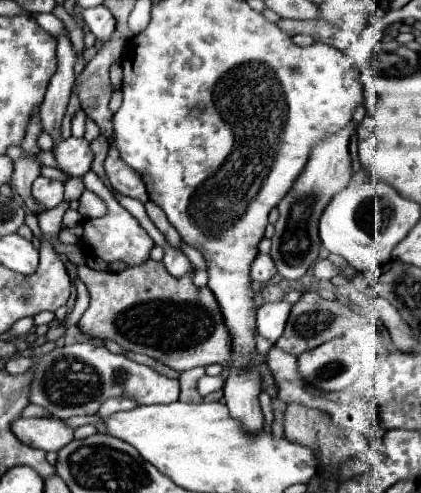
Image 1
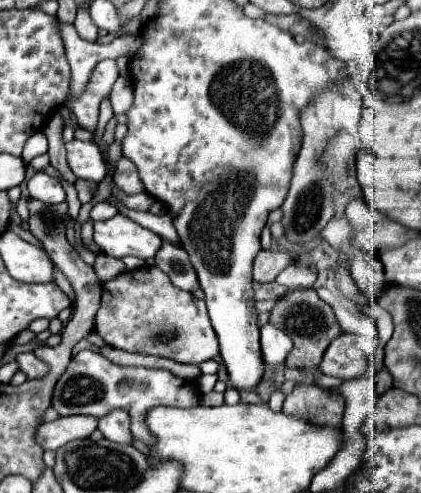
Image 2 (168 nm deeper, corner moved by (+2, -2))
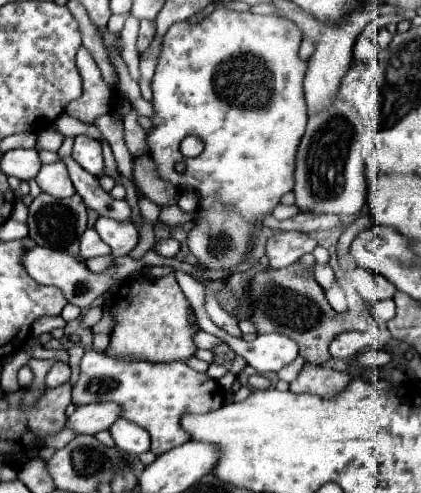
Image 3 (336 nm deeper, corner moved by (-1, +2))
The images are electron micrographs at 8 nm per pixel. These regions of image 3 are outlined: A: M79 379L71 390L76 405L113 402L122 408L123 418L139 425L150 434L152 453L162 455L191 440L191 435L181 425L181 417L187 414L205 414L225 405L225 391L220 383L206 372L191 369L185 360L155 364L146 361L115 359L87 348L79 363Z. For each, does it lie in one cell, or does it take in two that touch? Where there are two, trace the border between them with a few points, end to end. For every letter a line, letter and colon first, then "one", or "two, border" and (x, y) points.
A: one

